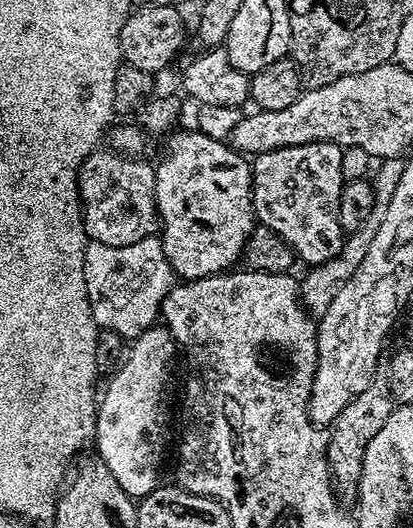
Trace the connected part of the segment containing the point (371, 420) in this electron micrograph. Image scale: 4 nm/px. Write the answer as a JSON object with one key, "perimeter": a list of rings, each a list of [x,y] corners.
{"perimeter":[[[372,385],[365,389],[365,393],[353,397],[353,401],[349,401],[349,405],[345,405],[345,409],[341,409],[334,423],[330,424],[327,437],[327,460],[336,492],[340,496],[354,496],[358,492],[365,449],[369,449],[369,441],[377,437],[381,425],[385,425],[385,421],[389,421],[391,416],[393,400],[382,386],[379,387]]]}

